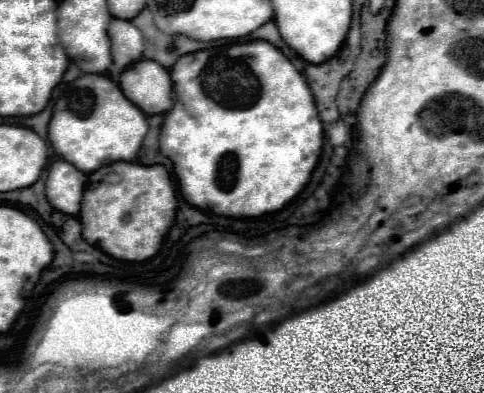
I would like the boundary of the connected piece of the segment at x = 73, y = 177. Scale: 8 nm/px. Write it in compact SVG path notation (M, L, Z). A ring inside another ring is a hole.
M55 160L45 182L45 196L55 210L77 216L85 184L87 174L81 174L77 168L73 168L73 164L65 160Z

